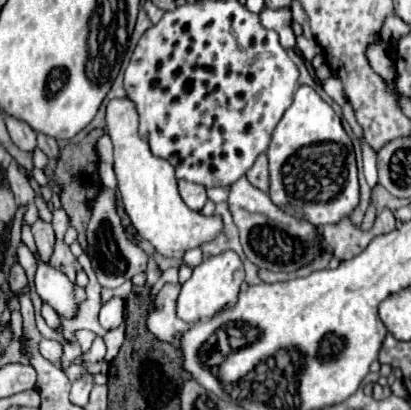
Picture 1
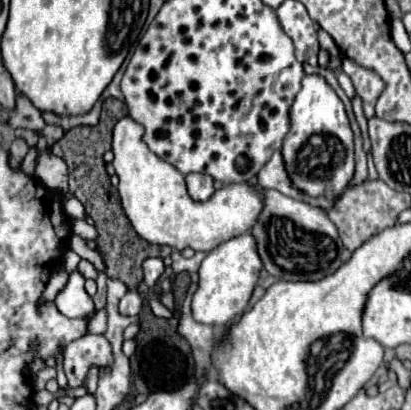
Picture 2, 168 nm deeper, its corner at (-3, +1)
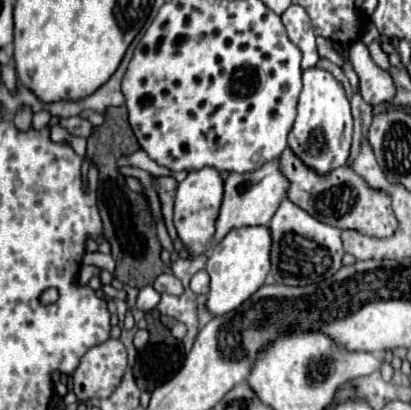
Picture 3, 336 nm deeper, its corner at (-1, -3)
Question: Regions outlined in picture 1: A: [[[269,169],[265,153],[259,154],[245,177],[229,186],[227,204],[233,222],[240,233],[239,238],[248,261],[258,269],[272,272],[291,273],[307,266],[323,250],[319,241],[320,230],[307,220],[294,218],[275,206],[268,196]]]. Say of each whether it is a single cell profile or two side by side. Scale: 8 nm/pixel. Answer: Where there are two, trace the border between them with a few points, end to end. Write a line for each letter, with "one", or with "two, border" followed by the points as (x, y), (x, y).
A: two, border (245, 176), (253, 185), (267, 193)

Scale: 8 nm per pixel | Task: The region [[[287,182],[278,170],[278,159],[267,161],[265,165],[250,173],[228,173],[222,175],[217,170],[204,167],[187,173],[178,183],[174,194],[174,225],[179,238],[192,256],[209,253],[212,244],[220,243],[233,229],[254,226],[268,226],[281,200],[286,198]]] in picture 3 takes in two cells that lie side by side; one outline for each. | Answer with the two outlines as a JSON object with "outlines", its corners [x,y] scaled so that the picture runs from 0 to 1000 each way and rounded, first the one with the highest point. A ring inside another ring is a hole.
{"outlines":[[[[676,388],[650,393],[645,402],[608,422],[555,422],[545,432],[540,495],[523,534],[523,568],[516,595],[535,593],[567,559],[618,551],[652,551],[684,488],[696,483],[698,444],[676,415]]],[[[511,407],[457,420],[450,437],[433,446],[423,473],[423,549],[467,624],[509,617],[543,468],[545,427]]]]}

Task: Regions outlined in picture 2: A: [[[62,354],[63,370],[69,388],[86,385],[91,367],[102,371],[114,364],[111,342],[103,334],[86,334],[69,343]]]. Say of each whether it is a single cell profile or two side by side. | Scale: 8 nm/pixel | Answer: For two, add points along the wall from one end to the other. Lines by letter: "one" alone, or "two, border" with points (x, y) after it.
A: one

